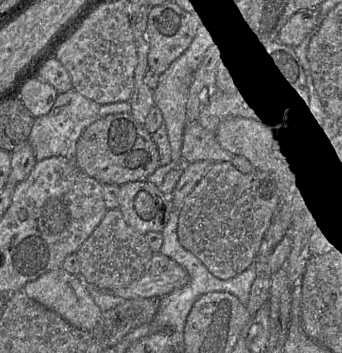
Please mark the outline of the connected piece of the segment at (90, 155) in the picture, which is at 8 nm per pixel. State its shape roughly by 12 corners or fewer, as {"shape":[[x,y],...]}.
{"shape":[[131,113],[86,127],[74,160],[100,183],[146,179],[159,153]]}

